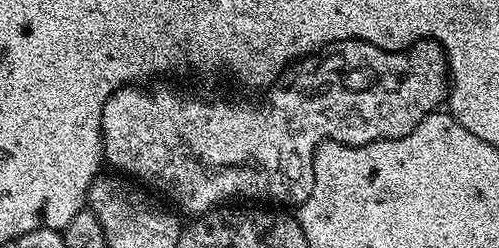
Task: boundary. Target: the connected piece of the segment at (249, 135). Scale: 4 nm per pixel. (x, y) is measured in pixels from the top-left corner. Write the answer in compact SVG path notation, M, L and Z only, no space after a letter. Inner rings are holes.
M420 38L410 48L404 48L401 52L386 52L364 40L335 40L318 53L317 59L319 61L312 68L310 64L312 61L307 58L297 60L288 66L280 74L279 79L266 89L267 97L264 100L202 100L199 96L190 96L189 93L178 92L175 88L155 88L152 92L146 92L143 86L118 88L103 107L103 117L101 118L103 159L108 165L111 163L115 167L112 169L116 173L127 178L134 178L144 185L152 184L152 186L147 186L154 189L156 193L164 192L172 200L170 203L176 209L184 208L185 211L191 212L190 214L202 214L208 212L210 208L218 208L224 202L230 201L227 200L230 196L248 196L251 199L248 201L251 202L274 202L279 206L291 206L287 204L298 206L309 198L309 194L313 194L313 166L311 163L315 157L315 150L320 144L334 142L349 146L361 146L362 144L372 144L374 140L396 140L412 132L430 112L436 111L442 105L439 104L442 100L444 103L449 96L447 54L443 50L443 45L436 42L434 38Z

